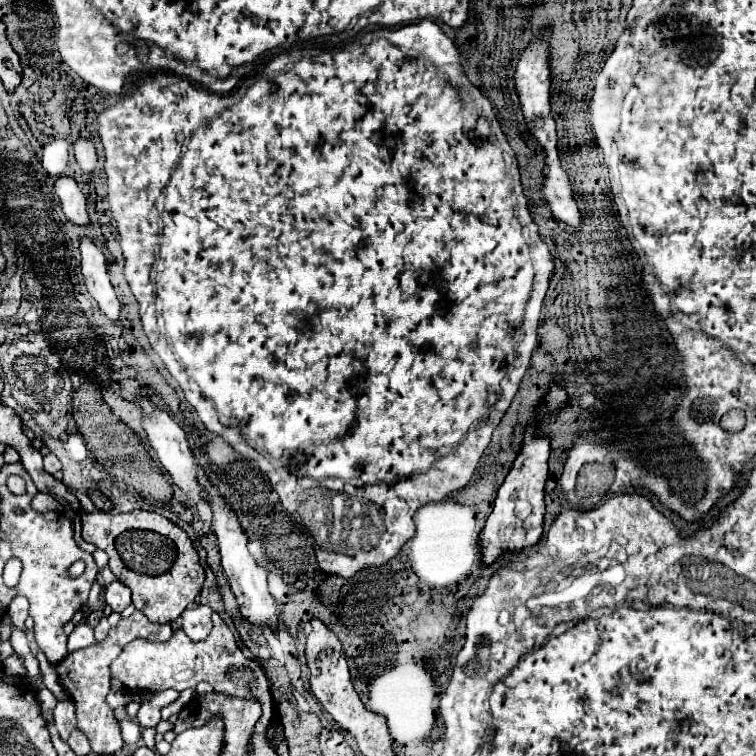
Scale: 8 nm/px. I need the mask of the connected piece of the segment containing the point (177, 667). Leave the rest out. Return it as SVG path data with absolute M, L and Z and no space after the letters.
M213 612L213 630L207 640L191 642L183 628L175 630L167 642L149 642L145 638L137 638L129 642L123 652L111 662L111 678L119 680L127 690L177 690L183 692L187 688L195 690L199 682L209 682L213 692L223 696L237 696L237 698L255 698L263 706L263 716L259 718L255 732L265 734L271 718L273 718L273 698L269 692L269 678L265 670L259 668L259 662L245 658L239 650L231 630L221 620L217 612Z

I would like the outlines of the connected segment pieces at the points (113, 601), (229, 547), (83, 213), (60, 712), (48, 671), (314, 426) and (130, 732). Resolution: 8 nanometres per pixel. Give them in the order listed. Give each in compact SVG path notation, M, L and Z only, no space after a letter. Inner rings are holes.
M113 580L111 584L107 584L105 602L113 608L113 612L123 612L131 604L131 592L125 584L121 584L119 580Z
M205 488L205 492L209 496L209 504L211 504L211 510L213 510L213 522L215 522L217 540L219 540L219 552L221 552L221 566L223 566L223 570L225 570L225 574L229 578L231 590L233 590L237 602L239 602L239 612L253 626L277 630L279 624L281 624L281 614L277 612L275 598L267 590L265 568L261 568L255 562L255 558L249 554L249 550L247 550L247 536L243 534L235 512L223 502L223 498L219 494L213 494L209 488Z
M59 176L55 180L55 194L59 196L63 214L77 226L91 226L89 214L87 214L87 198L83 196L81 188L71 176Z
M59 702L55 708L55 728L63 742L69 740L69 734L77 728L75 718L75 704L73 702Z
M38 650L36 658L39 662L40 670L43 674L43 684L48 688L58 700L70 700L65 688L59 683L59 677L54 668L50 668L51 663L47 660L45 654Z
M419 20L419 22L413 22L413 24L405 24L405 26L399 26L399 28L393 28L393 30L389 30L389 28L379 28L379 30L375 30L375 32L371 32L371 36L373 36L373 38L379 38L379 36L381 36L381 38L379 38L379 40L375 40L375 42L371 42L371 44L369 44L369 46L359 46L359 42L357 42L357 44L355 44L355 46L357 46L357 48L355 48L355 50L337 50L337 52L325 52L325 54L319 54L319 56L315 56L315 58L307 58L307 60L301 60L301 62L295 62L295 64L293 64L293 68L291 68L291 70L289 70L289 72L283 72L283 74L279 74L279 76L273 76L273 78L275 78L275 84L273 84L273 82L271 82L271 84L261 84L261 82L263 82L263 80L257 80L257 82L253 82L253 86L249 86L249 90L247 90L247 92L245 92L245 90L235 90L235 92L233 92L233 94L223 94L223 96L221 96L221 98L223 98L223 100L225 100L225 104L223 104L223 112L221 112L221 114L219 114L219 116L215 116L215 118L211 118L211 106L209 106L209 122L207 122L207 124L203 124L203 122L199 122L199 116L207 116L207 112L203 112L203 108L201 108L201 112L195 112L195 114L197 114L197 126L195 126L195 128L197 128L197 130L195 130L195 132L193 132L193 136L191 136L191 128L193 128L193 126L191 126L191 120L189 120L189 116L191 116L191 112L189 112L189 108L187 108L187 110L185 110L185 108L183 108L183 110L181 110L181 106L179 106L179 114L177 114L177 104L179 104L179 100L181 100L181 98L177 98L177 96L175 96L175 94L173 94L173 92L171 92L171 90L169 90L169 86L171 86L171 84L175 84L175 82L177 82L177 84L179 84L179 82L181 82L181 78L177 78L177 76L169 76L169 74L161 74L161 76L155 76L155 78L149 78L149 80L143 80L143 82L141 82L141 86L139 86L139 90L137 90L137 92L135 92L135 94L131 94L131 96L125 96L125 98L123 98L123 100L121 100L121 102L117 102L117 104L115 104L115 106L111 106L111 108L107 108L107 110L105 110L105 112L103 112L103 114L101 114L101 116L99 116L99 120L97 120L97 124L99 124L99 136L101 136L101 142L103 142L103 148L105 148L105 170L107 170L107 182L109 182L109 204L111 204L111 214L113 214L113 218L115 218L115 222L117 222L117 232L119 232L119 236L121 236L121 248L123 248L123 256L125 256L125 280L127 280L127 282L129 282L129 286L131 286L131 292L133 292L133 294L135 294L135 298L137 298L137 300L139 300L139 316L141 316L141 322L143 322L143 328L145 328L145 334L147 334L147 338L149 338L149 344L151 344L151 348L155 348L155 350L157 350L157 354L159 354L159 356L161 356L161 360L163 360L163 362L165 362L165 366L167 366L167 370L169 370L169 372L171 372L171 376L173 376L173 378L175 378L175 380L177 380L177 384L179 384L179 386L181 386L181 390L183 390L183 392L185 392L185 398L187 398L187 400L189 400L189 402L191 402L191 406L193 406L193 408L195 408L195 410L197 410L197 414L199 414L199 418L201 418L201 422L223 422L223 418L221 418L221 416L219 416L219 414L217 414L217 410L215 410L215 402L213 402L213 400L217 400L217 408L221 408L221 412L225 412L225 404L229 404L229 400L233 400L233 416L229 416L229 420L233 420L233 424L237 424L237 440L229 440L229 444L231 444L231 446L233 446L233 450L237 450L237 452L239 452L239 454L241 454L241 456L243 456L243 458L247 458L247 460L255 460L255 462L257 462L257 464L259 464L259 468L261 468L261 472L263 472L263 474L265 474L265 476L267 476L267 478L269 478L269 484L271 484L271 486L273 486L273 490L275 490L275 492L277 492L277 494L279 494L279 500L281 500L281 504L283 504L283 508L285 508L285 510L289 510L289 512L291 512L291 514L293 514L293 516L295 516L295 520L297 520L297 522L299 522L299 524L303 524L303 526L305 526L305 528L307 528L307 530L309 530L309 534L311 534L311 536L313 536L313 548L315 548L315 554L317 554L317 562L319 562L319 566L321 566L321 570L323 570L323 572L325 572L325 574L329 574L329 576L341 576L341 578L353 578L353 576L355 576L355 574L357 574L357 572L361 572L361 570L365 570L365 568L377 568L377 566L383 566L383 564L387 564L387 562L389 562L389 560L391 560L391 558L395 558L395 556L397 556L397 554L399 554L399 550L401 550L401 548L403 548L403 544L405 544L405 542L407 542L407 540L409 540L409 538L411 538L411 536L413 536L413 534L415 534L415 524L413 524L413 514L415 514L415 510L417 510L417 508L419 508L419 506L423 506L423 504L429 504L429 502L441 502L441 500L443 500L443 498L445 498L445 496L447 496L447 494L451 494L451 492L455 492L455 490L459 490L459 488L463 488L463 486L465 486L465 484L467 484L467 482L469 482L469 480L471 480L471 476L473 476L473 472L475 472L475 468L477 468L477 462L479 462L479 458L481 458L481 454L483 454L483 452L485 452L485 448L487 448L487 446L489 446L489 440L491 440L491 432L493 432L493 430L495 430L495 426L497 426L497 424L499 424L499 420L501 420L501 418L503 418L503 414L505 414L505 410L507 410L507 408L509 408L509 404L511 404L511 400L513 400L513 396L515 396L515 392L517 392L517 386L519 386L519 382L521 382L521 376L523 376L523 374L525 374L525 368L527 368L527 364L529 364L529 356L531 356L531 352L533 352L533 348L535 348L535 340L537 340L537 334L535 334L535 330L537 330L537 328L538 328L538 323L537 323L537 322L538 322L538 321L539 321L539 320L540 320L540 312L541 312L541 304L543 304L543 298L545 298L545 292L547 292L547 290L548 290L548 287L549 287L549 283L550 283L550 280L551 280L551 278L550 278L550 277L552 277L552 275L553 275L553 272L554 272L554 262L553 262L553 260L551 260L551 254L549 254L549 248L547 248L547 244L545 244L545 242L543 242L543 240L541 240L541 236L539 236L539 232L537 232L537 224L535 224L535 222L533 222L533 218L531 218L531 214L530 214L530 212L529 212L529 210L528 210L528 201L527 201L527 200L526 200L526 197L525 197L525 196L524 196L524 194L523 194L523 186L521 186L521 178L519 178L519 168L517 168L517 158L515 158L515 154L513 154L513 150L511 150L511 146L509 146L509 142L507 142L507 138L505 138L505 134L503 134L503 130L501 130L501 126L499 126L499 122L497 122L497 118L495 118L495 112L493 112L493 108L491 108L491 104L489 104L489 100L487 100L487 98L485 98L485 96L483 96L483 94L481 94L481 92L479 92L479 90L477 90L477 88L475 88L475 86L473 86L473 84L471 84L471 82L469 82L469 80L467 80L467 76L465 76L465 72L463 72L463 66L461 66L461 56L459 56L459 50L457 50L457 46L455 46L455 44L453 44L453 40L451 40L451 38L447 38L447 36L445 36L445 34L443 34L443 32L441 32L441 28L439 28L439 26L437 26L437 24L435 24L435 22L431 22L431 20ZM185 118L187 118L187 120L189 120L189 126L177 126L177 120L179 120L179 124L181 124L181 120L185 120ZM189 136L191 136L191 140L189 140L189 144L187 144L187 150L185 150L185 152L183 152L183 156L181 156L181 160L179 160L179 154L181 154L181 146L183 146L183 142L185 142L185 140L187 140L187 138L189 138ZM401 476L409 476L409 478L403 478L403 480L401 480L401 482L395 482L395 484L381 484L381 486L367 486L367 485L369 485L369 484L375 484L375 483L380 483L380 482L385 482L385 483L389 483L389 481L390 481L390 483L393 483L393 481L394 481L394 480L395 480L395 478L401 478ZM337 512L341 512L341 514L343 514L343 520L333 520L333 518L331 518L331 516L337 516Z
M129 718L119 720L119 726L121 726L121 734L123 734L125 744L135 744L141 738L141 728L133 720L129 720Z

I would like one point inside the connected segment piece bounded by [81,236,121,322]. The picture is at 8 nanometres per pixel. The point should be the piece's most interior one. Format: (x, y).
(93, 266)

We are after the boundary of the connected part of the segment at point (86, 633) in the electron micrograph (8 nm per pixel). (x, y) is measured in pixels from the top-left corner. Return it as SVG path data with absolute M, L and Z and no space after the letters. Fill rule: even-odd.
M85 624L77 626L75 632L71 636L68 636L67 648L69 653L88 647L89 644L91 646L93 644L99 644L99 640L93 636L93 630L89 630ZM89 638L91 638L91 642L89 642Z

